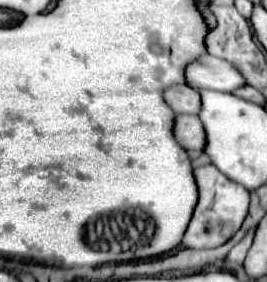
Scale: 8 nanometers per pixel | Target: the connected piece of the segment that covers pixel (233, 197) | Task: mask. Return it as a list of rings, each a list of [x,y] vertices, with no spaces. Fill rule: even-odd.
[[[212,164],[194,168],[194,178],[198,184],[200,200],[198,200],[198,206],[190,220],[190,226],[184,234],[184,246],[194,248],[194,250],[218,248],[218,246],[226,244],[226,240],[230,240],[242,226],[244,216],[250,206],[250,192],[244,186],[232,182],[222,172],[218,172],[218,168],[214,168]]]

